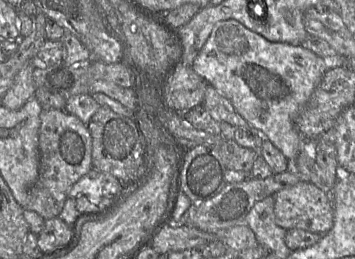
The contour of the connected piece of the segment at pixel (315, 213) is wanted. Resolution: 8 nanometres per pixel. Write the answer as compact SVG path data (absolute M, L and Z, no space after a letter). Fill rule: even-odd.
M300 181L274 194L274 216L278 226L324 234L334 223L331 196L315 184Z

